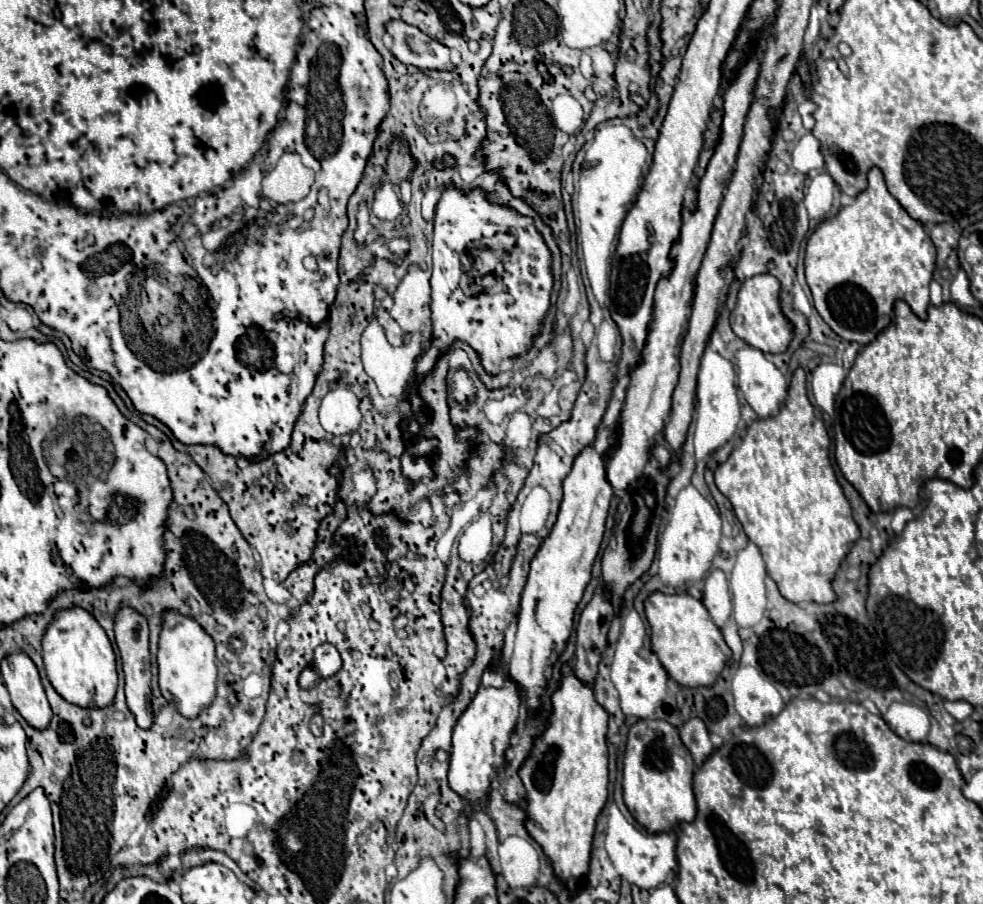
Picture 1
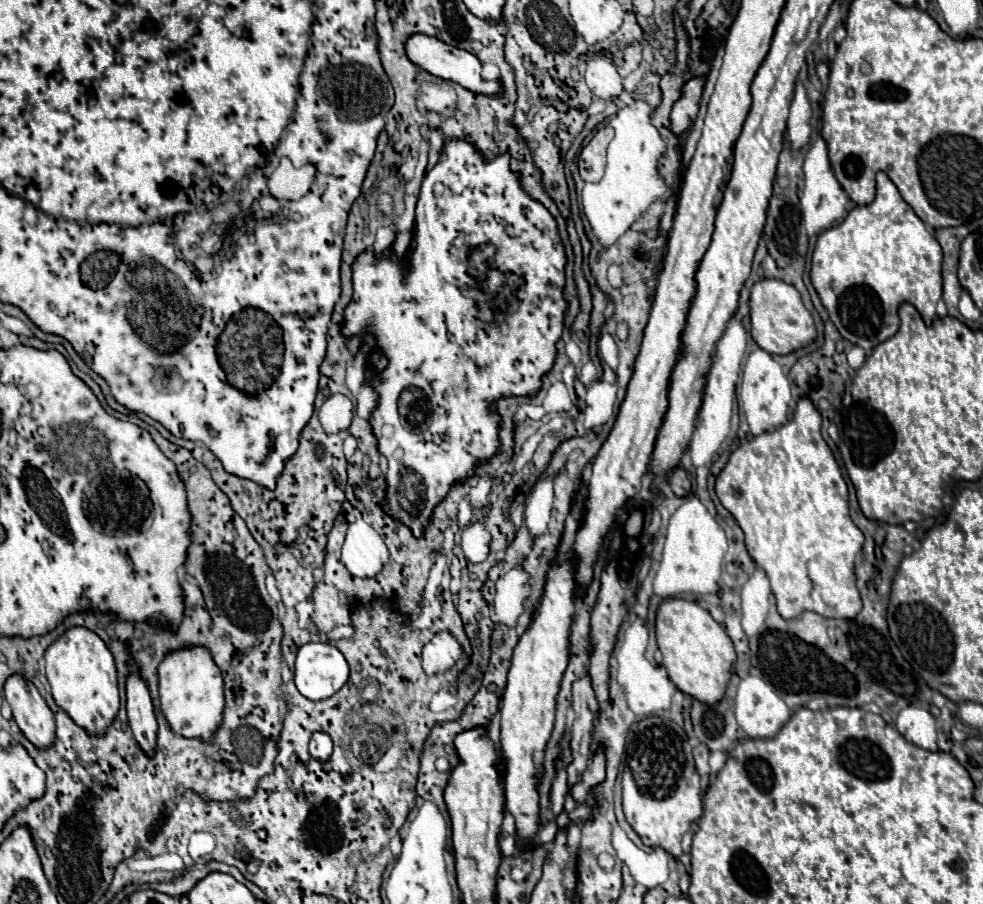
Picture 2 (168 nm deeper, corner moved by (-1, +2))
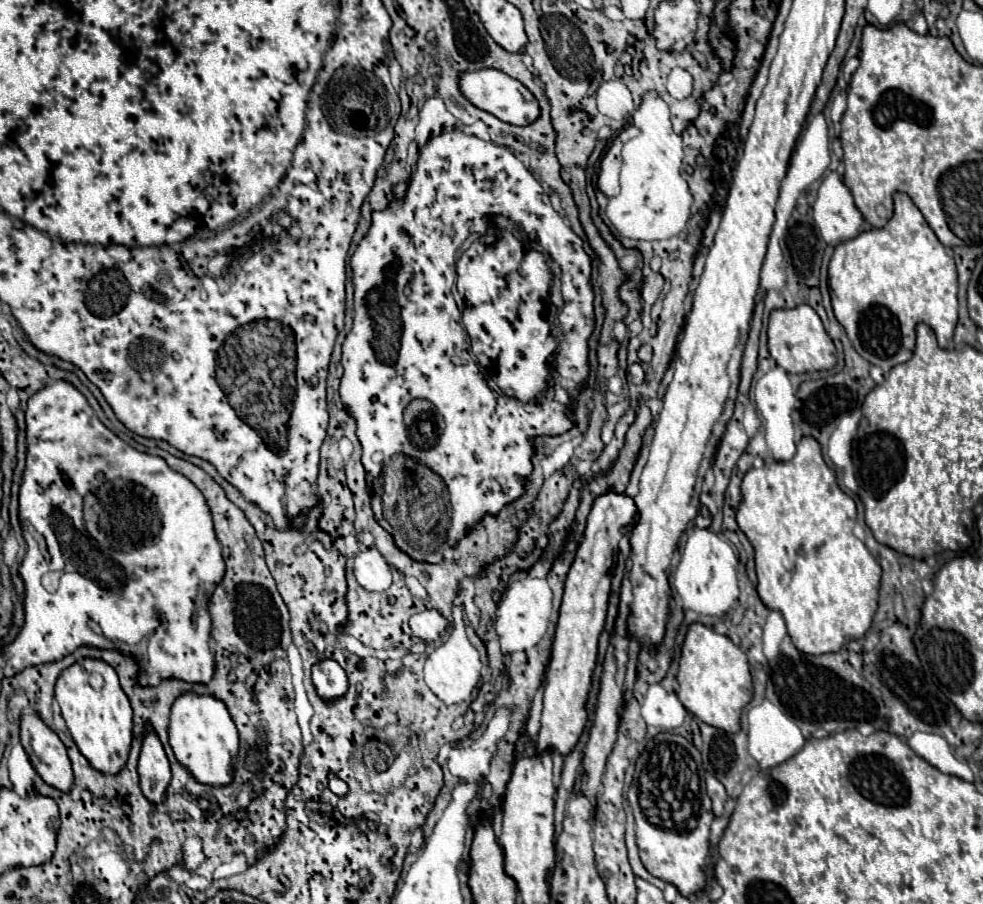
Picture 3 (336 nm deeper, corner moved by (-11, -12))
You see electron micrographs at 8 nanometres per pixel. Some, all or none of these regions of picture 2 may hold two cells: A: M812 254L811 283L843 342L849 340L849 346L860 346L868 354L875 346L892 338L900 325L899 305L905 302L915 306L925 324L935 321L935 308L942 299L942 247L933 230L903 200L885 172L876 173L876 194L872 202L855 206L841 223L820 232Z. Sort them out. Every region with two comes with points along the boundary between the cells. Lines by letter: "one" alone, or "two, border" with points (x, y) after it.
A: one

